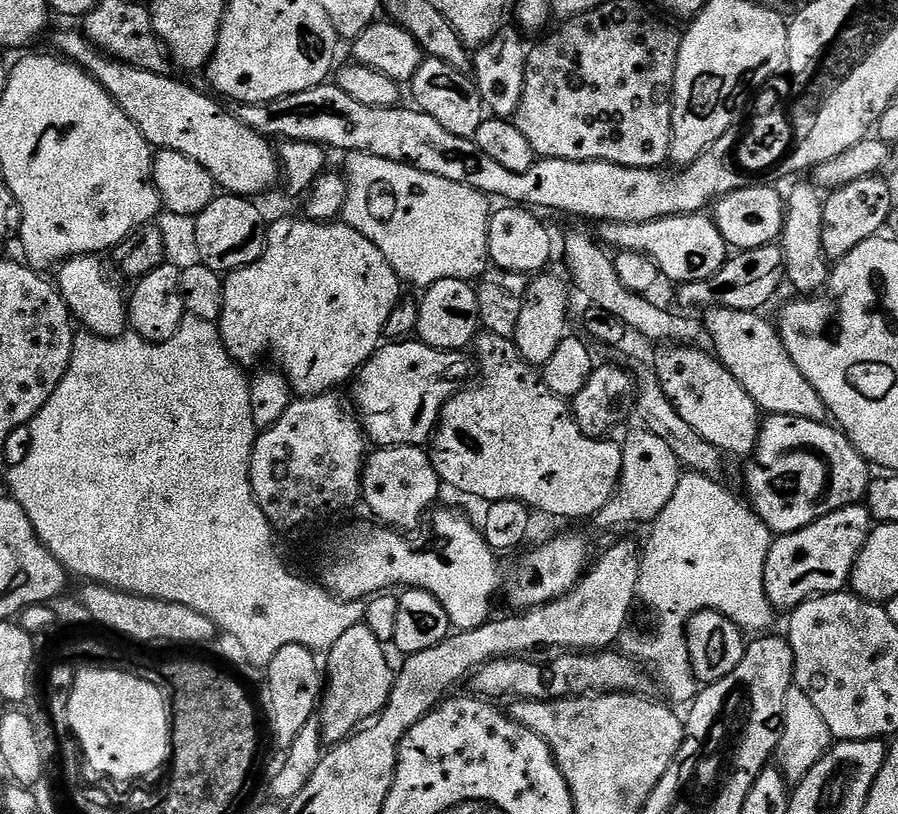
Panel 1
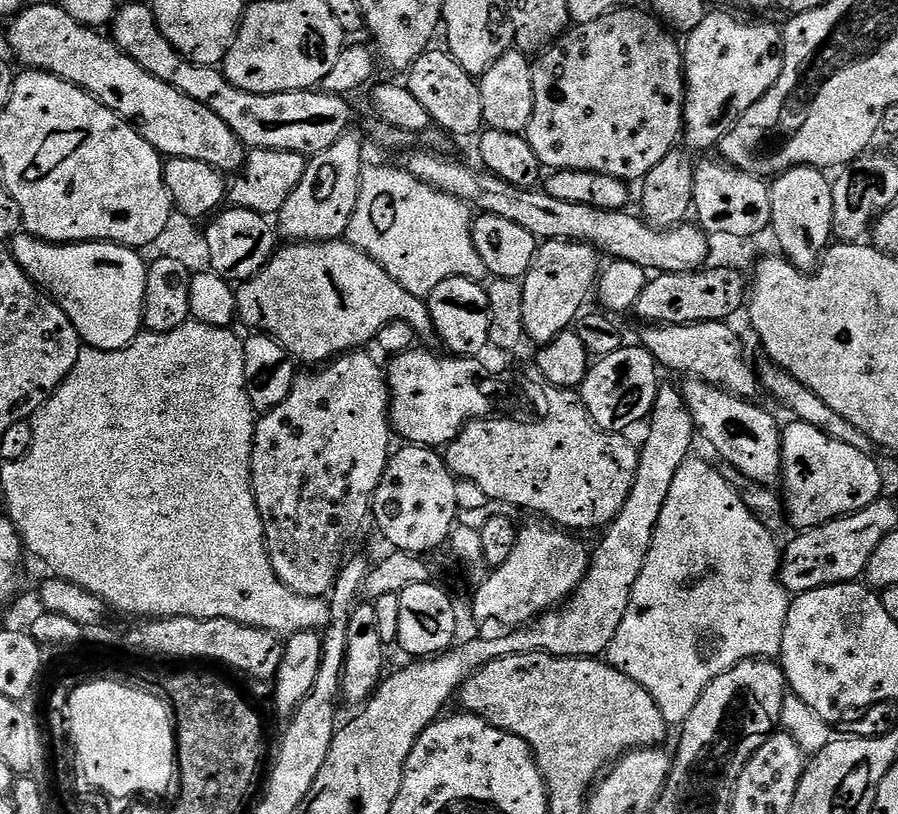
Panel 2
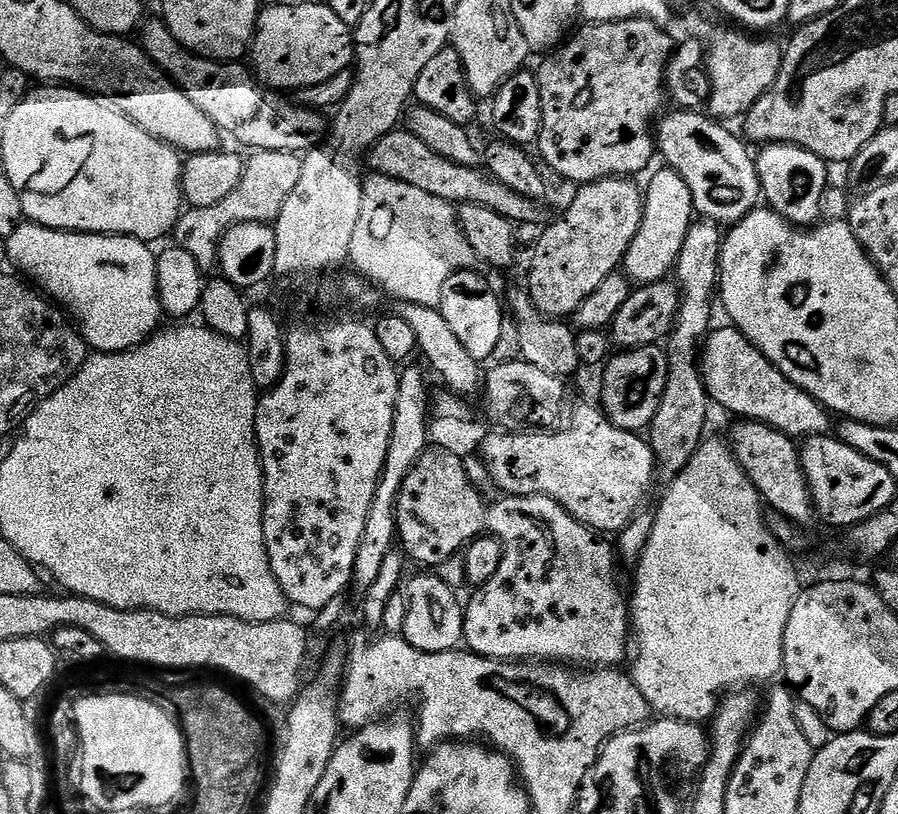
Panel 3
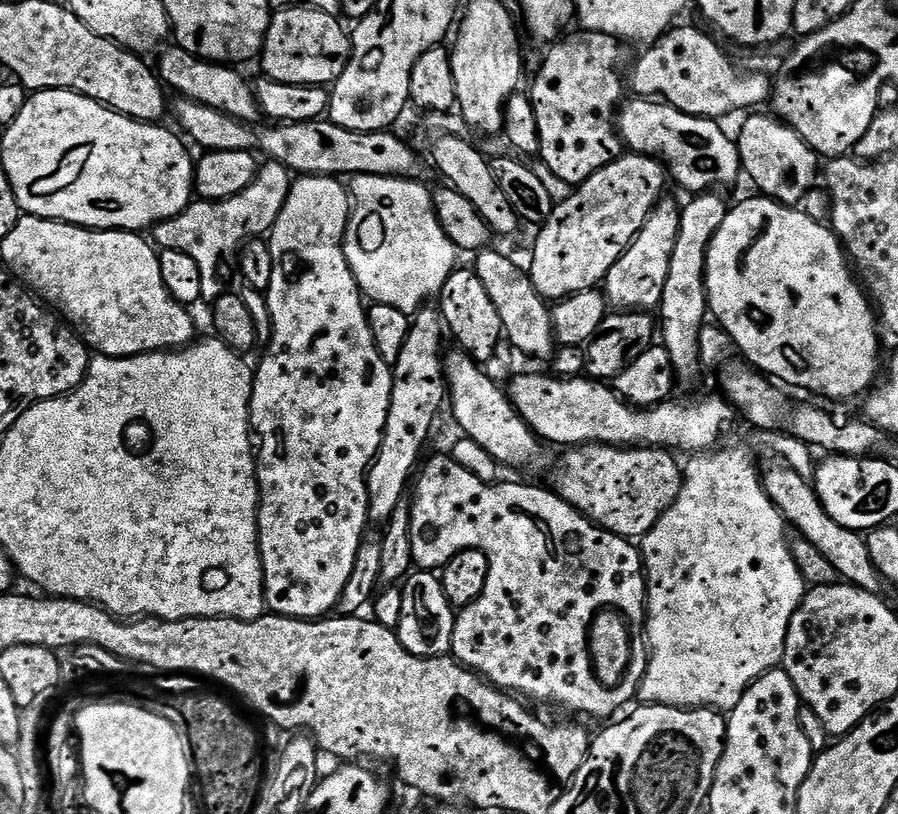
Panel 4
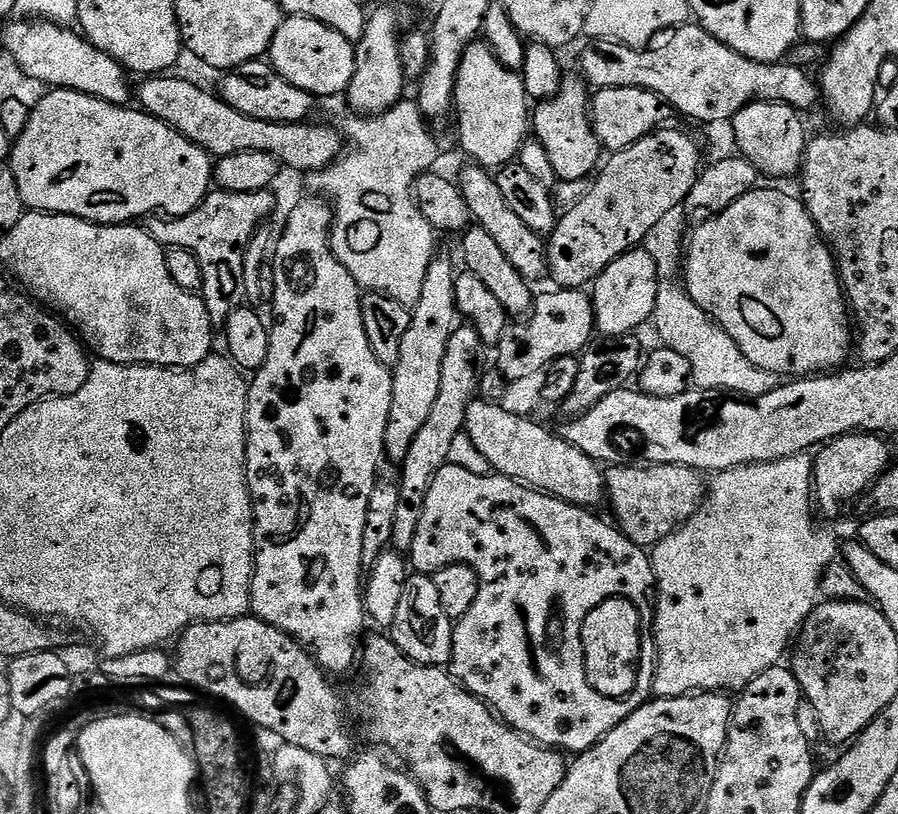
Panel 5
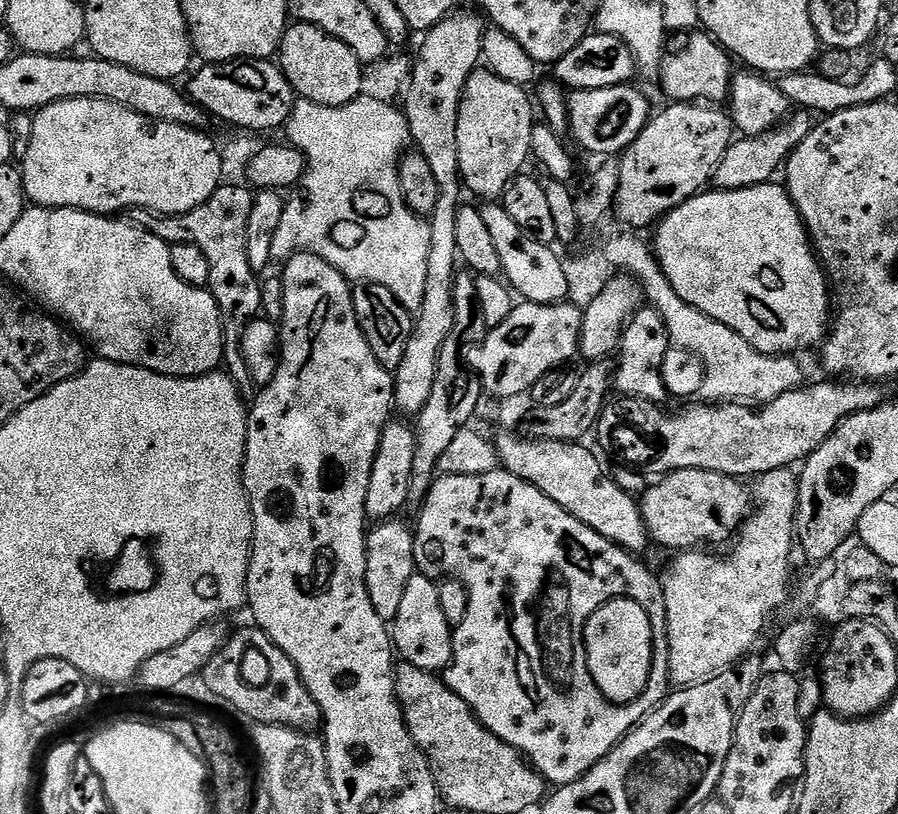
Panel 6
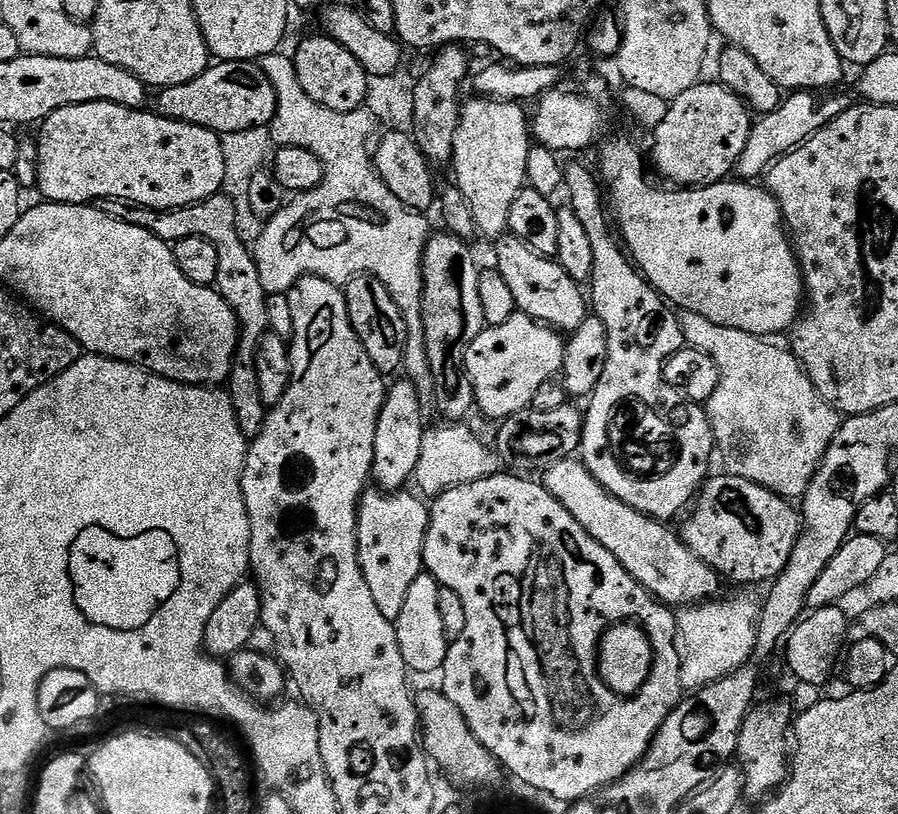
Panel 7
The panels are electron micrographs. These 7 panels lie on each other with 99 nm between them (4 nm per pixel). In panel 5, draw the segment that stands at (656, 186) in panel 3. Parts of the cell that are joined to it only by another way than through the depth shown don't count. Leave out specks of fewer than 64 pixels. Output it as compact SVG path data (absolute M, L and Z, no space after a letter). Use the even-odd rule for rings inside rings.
M633 250L622 254L591 285L592 308L596 312L596 332L601 337L631 336L643 324L647 325L658 302L660 275L656 269L656 257L651 251Z

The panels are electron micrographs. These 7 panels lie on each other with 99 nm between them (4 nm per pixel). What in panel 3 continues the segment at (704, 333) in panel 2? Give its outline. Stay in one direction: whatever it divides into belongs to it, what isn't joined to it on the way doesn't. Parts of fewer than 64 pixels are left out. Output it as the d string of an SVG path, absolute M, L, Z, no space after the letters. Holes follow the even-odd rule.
M725 326L717 330L708 334L700 355L704 388L713 405L718 404L739 419L770 425L795 440L831 431L832 418L827 409L794 386L737 328Z

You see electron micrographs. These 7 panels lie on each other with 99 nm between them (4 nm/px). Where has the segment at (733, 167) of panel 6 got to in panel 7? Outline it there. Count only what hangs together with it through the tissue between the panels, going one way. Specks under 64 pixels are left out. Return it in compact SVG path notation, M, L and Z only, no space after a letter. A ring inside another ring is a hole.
M796 90L785 95L777 108L763 113L753 123L750 138L746 138L746 146L743 147L734 169L735 175L744 182L755 181L757 179L755 176L763 177L780 157L785 156L787 152L792 152L800 144L806 143L815 132L830 126L834 118L846 114L846 110L854 106L854 100L851 100L844 92L838 93L837 96L828 95L832 94Z

